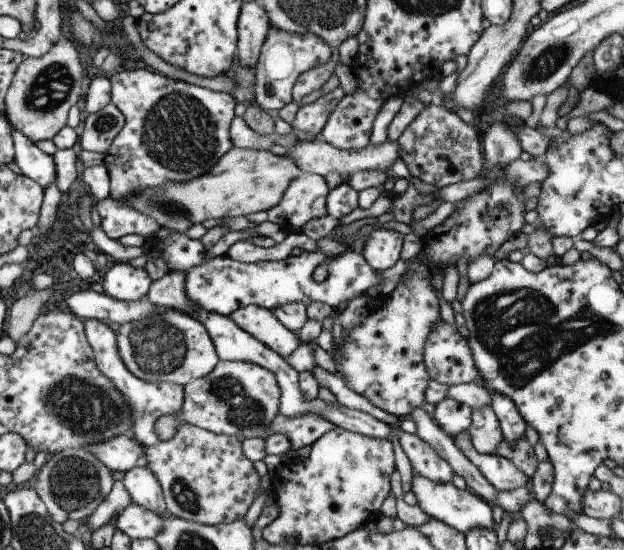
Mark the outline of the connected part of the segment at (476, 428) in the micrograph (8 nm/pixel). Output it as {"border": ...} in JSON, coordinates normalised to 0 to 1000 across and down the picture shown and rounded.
{"border":[[[782,736],[756,745],[755,773],[750,780],[755,805],[768,824],[792,825],[806,800],[795,751]]]}

